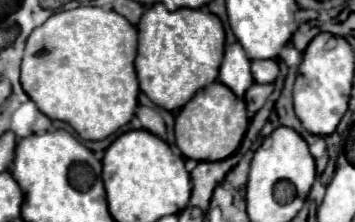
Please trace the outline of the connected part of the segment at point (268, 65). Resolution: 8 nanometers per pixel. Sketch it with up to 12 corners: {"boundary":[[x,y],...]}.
{"boundary":[[252,60],[258,84],[272,84],[278,76],[276,60]]}

